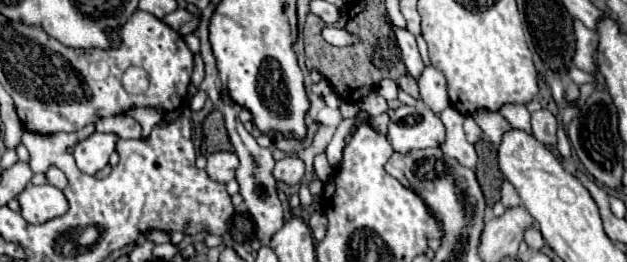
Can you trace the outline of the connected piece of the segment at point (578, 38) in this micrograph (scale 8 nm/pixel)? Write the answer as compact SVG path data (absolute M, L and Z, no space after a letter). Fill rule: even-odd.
M575 20L573 64L585 72L595 72L597 66L581 66L581 64L595 64L595 48L597 48L597 32L585 28L581 20Z

